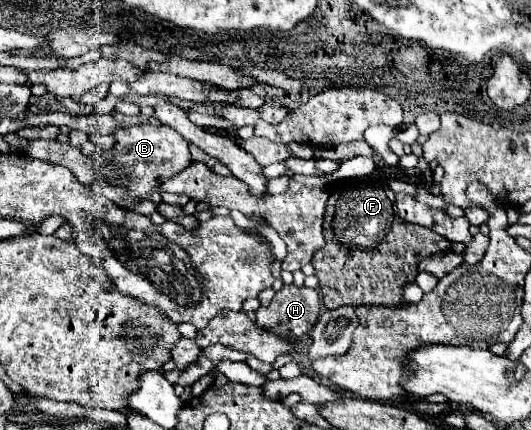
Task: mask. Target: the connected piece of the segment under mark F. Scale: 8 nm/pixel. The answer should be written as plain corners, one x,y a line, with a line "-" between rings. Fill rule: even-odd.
334,184
324,214
324,240
326,244
316,250
312,266
328,310
360,304
398,306
402,302
402,286
414,282
418,274
418,262
434,252
450,250
450,242
440,234
402,222
394,210
394,192
380,184

